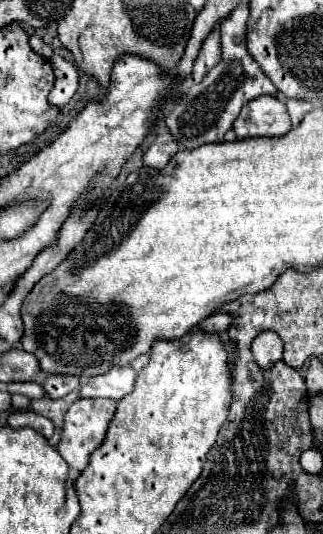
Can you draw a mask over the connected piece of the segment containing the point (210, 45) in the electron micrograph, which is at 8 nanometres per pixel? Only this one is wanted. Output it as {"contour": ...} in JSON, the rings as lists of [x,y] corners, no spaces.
{"contour":[[[215,25],[211,35],[203,41],[201,51],[195,59],[195,67],[191,73],[193,81],[199,83],[207,75],[207,71],[211,71],[211,67],[215,67],[219,63],[219,57],[221,57],[221,39],[219,39],[219,25]]]}

